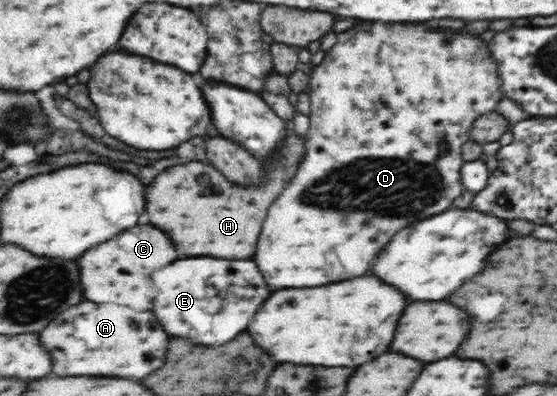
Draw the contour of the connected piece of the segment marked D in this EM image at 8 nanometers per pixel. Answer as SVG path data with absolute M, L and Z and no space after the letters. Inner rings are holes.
M360 22L360 24L354 24L347 30L344 30L341 33L337 34L338 41L329 51L326 51L325 58L322 63L312 71L312 74L309 75L309 84L311 91L309 92L310 98L310 114L308 114L309 118L309 128L307 133L305 134L306 139L306 156L303 157L302 164L300 164L300 168L298 168L298 172L296 172L296 176L292 180L290 180L289 184L282 190L282 196L272 204L272 208L270 208L270 212L268 212L268 218L266 218L266 222L262 224L262 236L260 236L260 242L258 242L258 252L256 252L256 256L254 256L254 262L258 262L258 268L260 268L260 272L268 278L268 284L272 286L272 288L314 288L314 286L322 286L322 284L334 284L334 282L338 282L338 280L350 280L350 278L358 278L358 276L366 276L366 274L370 274L370 264L374 264L374 256L378 256L378 252L382 252L382 248L386 248L386 244L390 244L390 236L394 236L394 228L406 228L406 226L410 227L414 224L414 220L426 220L427 217L436 216L438 213L446 212L446 210L454 207L454 202L456 202L456 198L458 196L462 196L462 192L466 191L466 187L464 187L464 181L462 181L462 166L465 163L464 157L462 157L462 146L471 140L470 138L470 130L472 128L472 124L474 124L474 120L478 120L478 117L484 116L488 112L496 111L496 106L498 106L498 102L504 98L504 94L502 92L502 79L499 78L498 74L498 63L495 62L494 58L491 58L490 49L488 49L488 42L485 42L480 38L479 35L472 34L456 34L456 32L452 32L452 30L442 30L440 26L438 28L432 28L432 26L426 26L426 24L384 24L384 22ZM456 36L462 36L462 38L468 38L470 42L444 42L444 40L448 40L448 38L456 38ZM430 42L434 44L438 44L438 42L442 42L442 46L446 48L446 56L456 56L456 58L422 58L420 54L422 54L422 48L426 48L426 44L428 44L428 48L430 48ZM358 210L362 210L362 212L376 212L376 214L380 214L380 216L390 216L390 218L358 218Z

